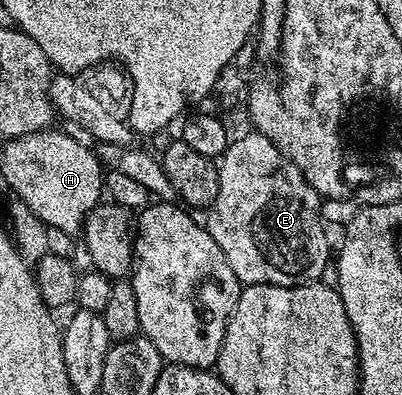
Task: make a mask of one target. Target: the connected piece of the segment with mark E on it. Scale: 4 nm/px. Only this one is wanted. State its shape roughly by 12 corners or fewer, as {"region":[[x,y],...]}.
{"region":[[270,137],[233,138],[206,211],[241,285],[330,267],[322,196]]}

